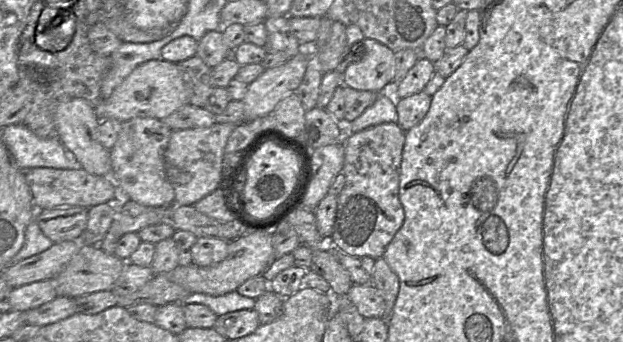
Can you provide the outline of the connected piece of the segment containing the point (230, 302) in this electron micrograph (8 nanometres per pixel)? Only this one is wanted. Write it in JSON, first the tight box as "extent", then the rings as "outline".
{"extent":[183,291,256,316],"outline":[[[232,291],[223,295],[209,295],[205,293],[190,293],[183,304],[196,303],[209,307],[217,316],[242,309],[251,310],[255,307],[256,299],[246,297]]]}

